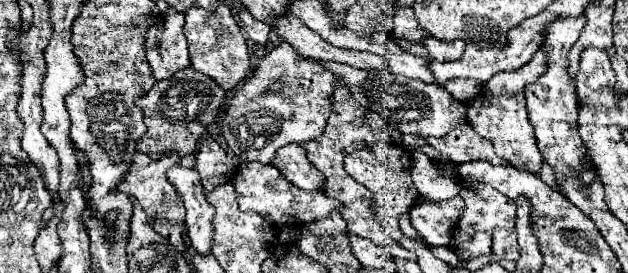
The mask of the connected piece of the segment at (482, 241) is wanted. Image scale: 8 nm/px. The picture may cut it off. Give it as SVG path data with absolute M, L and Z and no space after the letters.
M487 232L477 234L471 242L467 242L467 250L471 252L471 256L479 256L479 254L491 254L491 236Z

